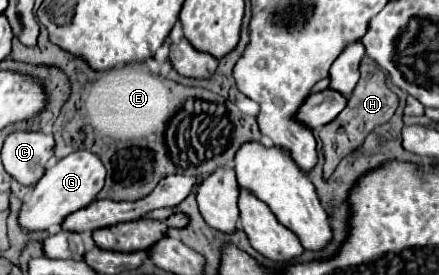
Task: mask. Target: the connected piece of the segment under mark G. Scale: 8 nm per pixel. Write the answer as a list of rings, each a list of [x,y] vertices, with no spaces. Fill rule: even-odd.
[[[76,151],[60,159],[42,175],[42,179],[32,187],[30,199],[24,201],[24,205],[20,207],[18,211],[20,229],[26,233],[34,233],[62,225],[70,213],[88,207],[96,199],[96,195],[104,187],[104,177],[106,177],[104,165],[90,151]]]

